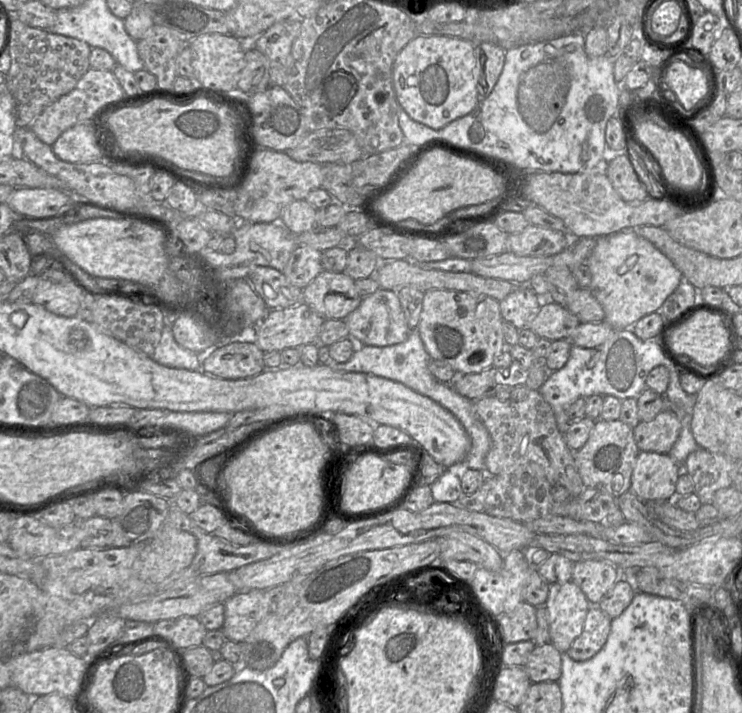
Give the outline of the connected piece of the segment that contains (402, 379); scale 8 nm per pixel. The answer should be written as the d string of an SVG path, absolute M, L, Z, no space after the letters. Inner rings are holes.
M418 328L410 331L407 340L392 346L366 346L352 336L349 336L347 339L352 342L354 353L346 363L333 363L334 369L372 374L401 383L447 409L459 420L471 438L471 449L464 461L457 468L476 469L485 472L485 457L491 448L490 434L476 415L474 402L458 394L451 385L441 383L432 376L428 369L428 363L431 357L424 347Z

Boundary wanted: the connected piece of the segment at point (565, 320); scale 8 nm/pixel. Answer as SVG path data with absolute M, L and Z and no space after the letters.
M555 302L542 306L528 327L540 338L550 341L568 339L580 320L565 305Z

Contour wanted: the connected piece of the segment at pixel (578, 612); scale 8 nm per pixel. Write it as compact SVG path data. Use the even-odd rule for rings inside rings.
M571 580L550 585L545 607L548 611L550 641L560 653L565 653L582 633L591 604Z

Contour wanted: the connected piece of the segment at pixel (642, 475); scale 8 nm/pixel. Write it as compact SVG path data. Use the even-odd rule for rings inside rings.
M640 452L630 491L646 503L673 501L682 467L669 454Z

